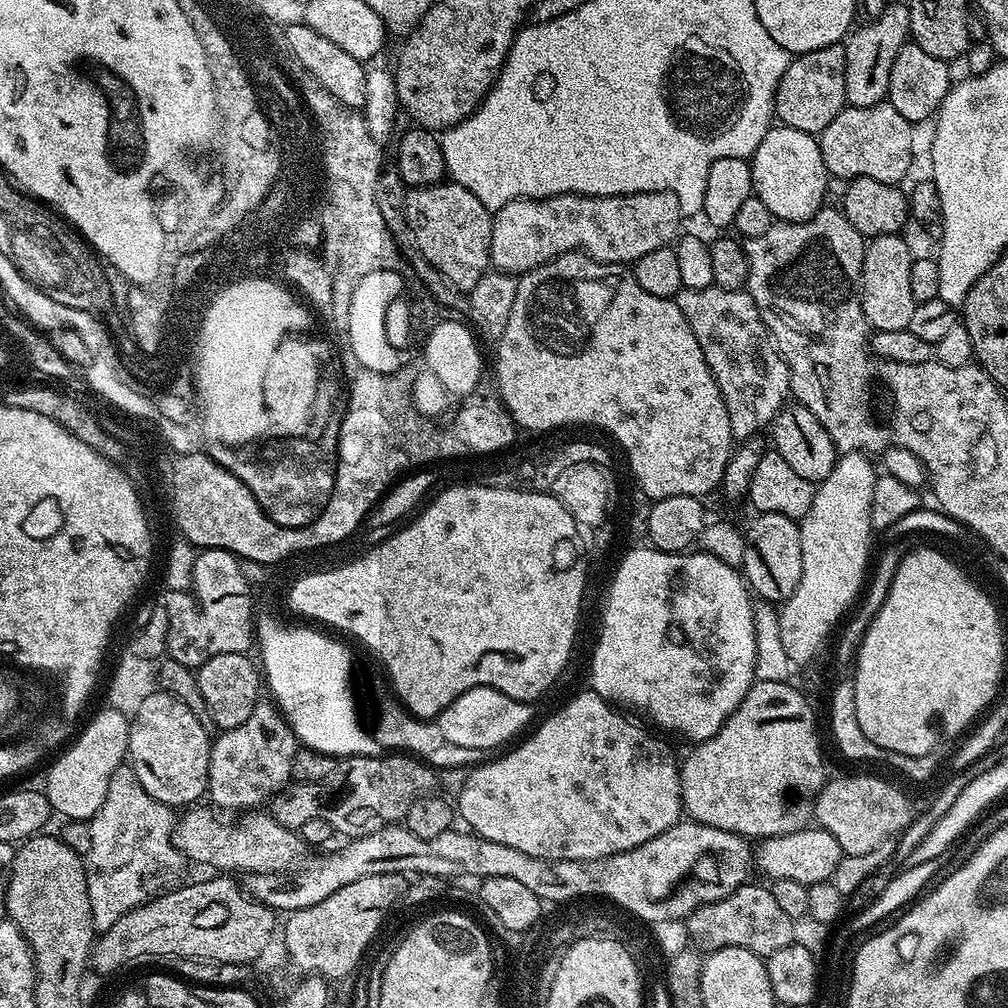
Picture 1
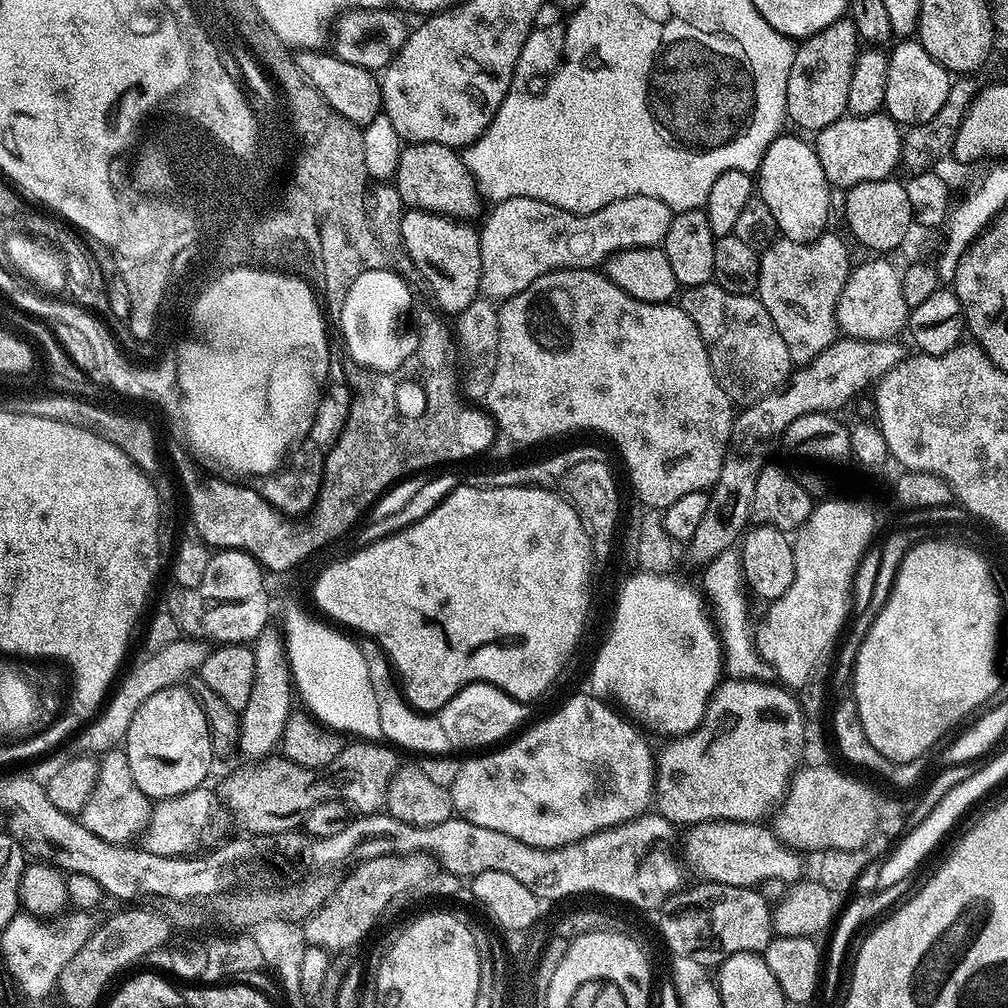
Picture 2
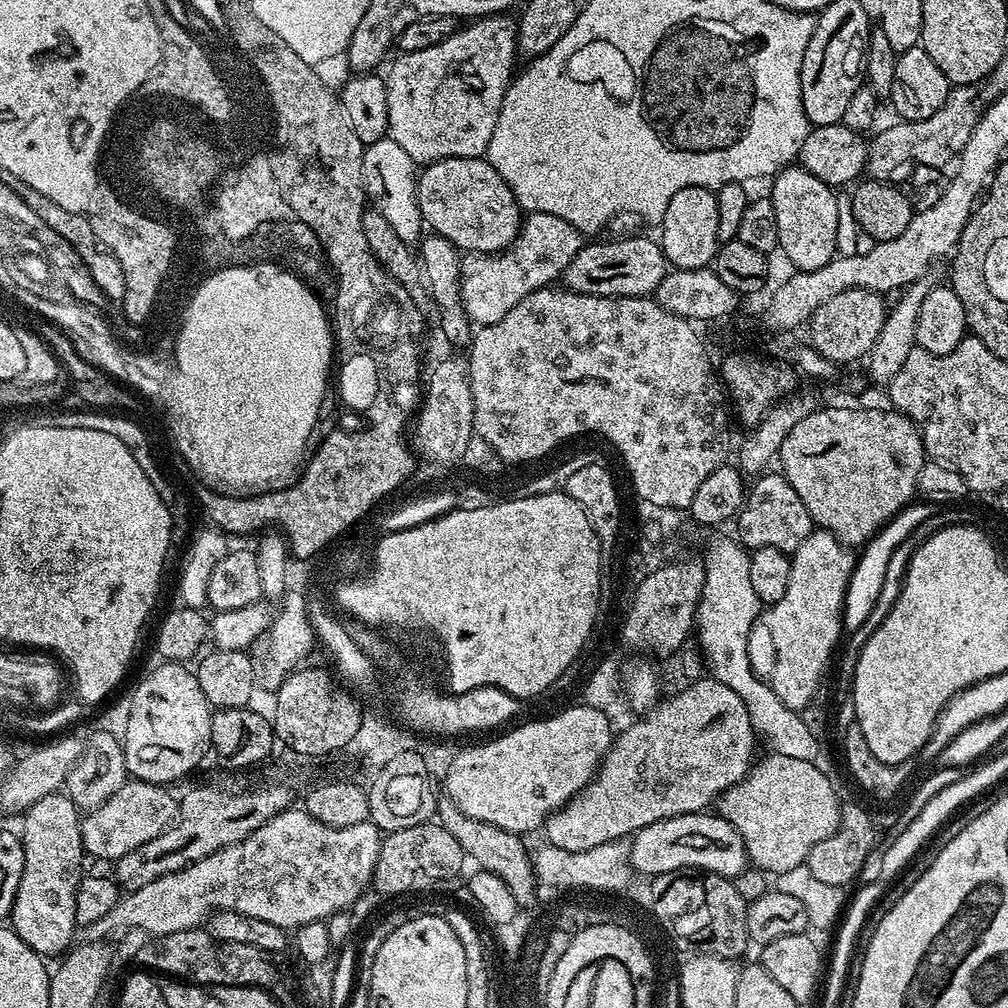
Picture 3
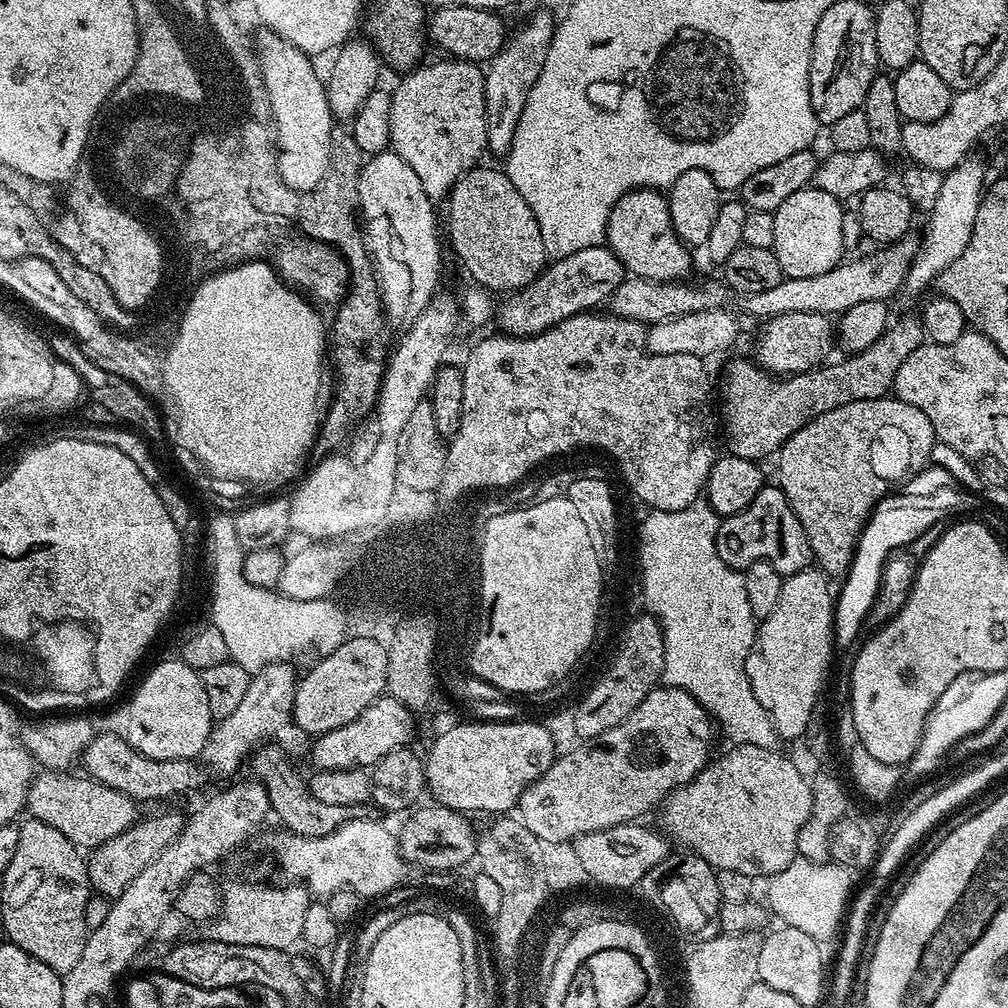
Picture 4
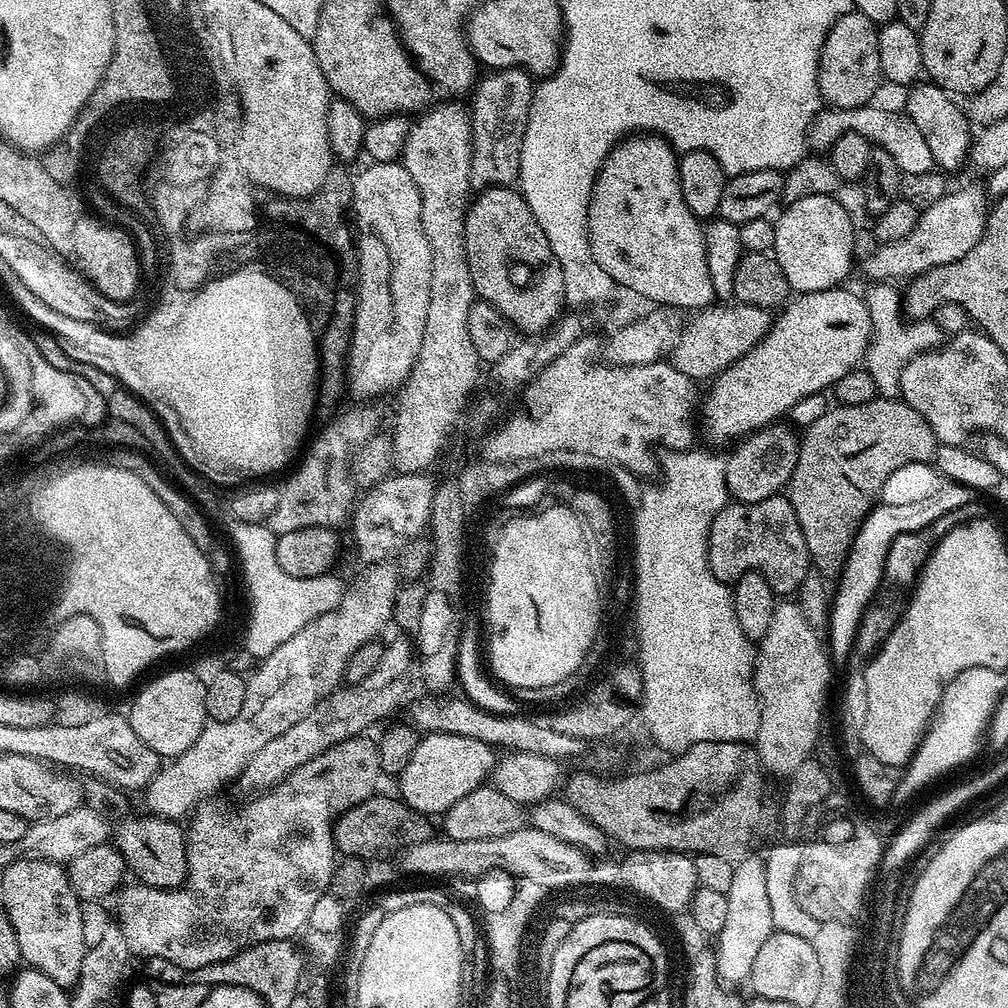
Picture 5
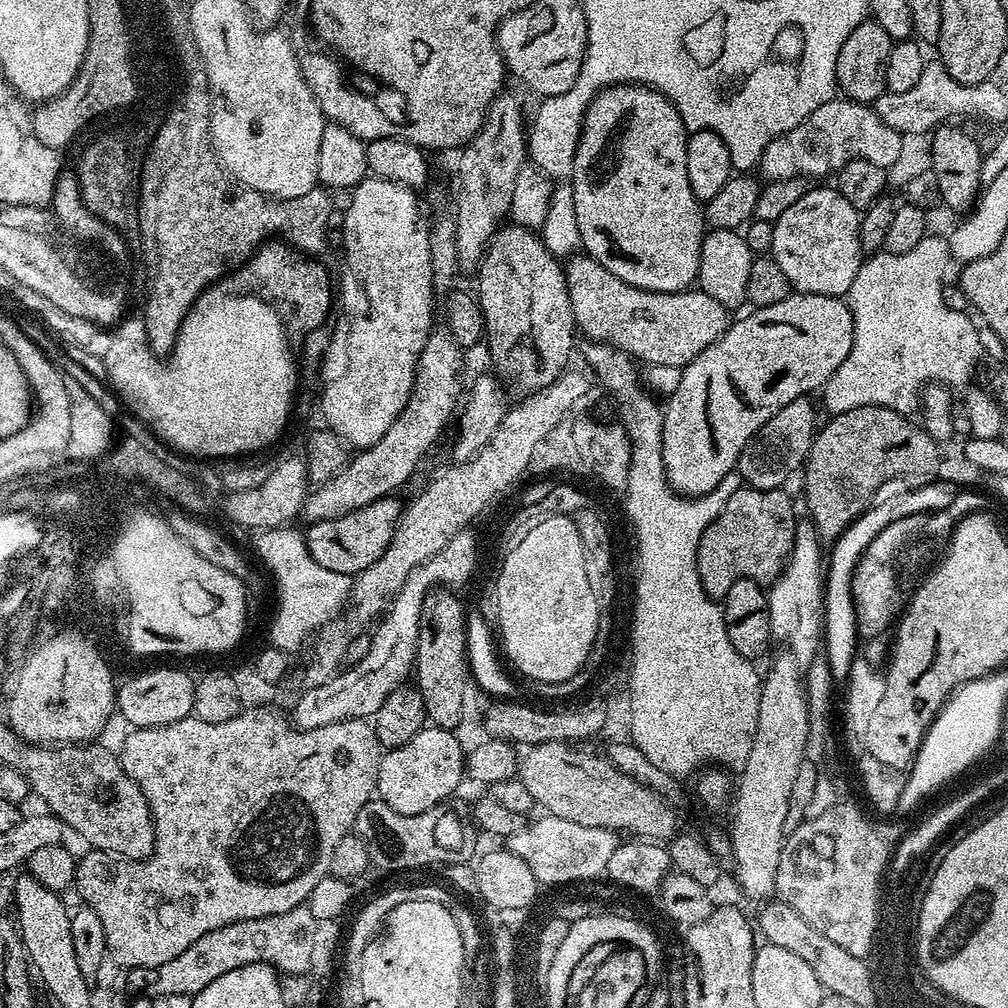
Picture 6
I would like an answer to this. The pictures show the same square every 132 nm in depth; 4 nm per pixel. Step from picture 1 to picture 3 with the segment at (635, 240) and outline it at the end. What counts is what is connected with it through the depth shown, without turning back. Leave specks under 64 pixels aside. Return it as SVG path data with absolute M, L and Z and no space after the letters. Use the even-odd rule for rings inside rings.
M529 212L523 217L520 225L520 233L514 238L509 248L502 252L465 252L460 257L460 298L469 321L473 325L483 326L498 322L498 318L506 318L526 294L530 294L539 288L547 288L555 285L564 275L566 266L574 260L574 254L583 248L585 237L570 222L562 222L552 214L541 212Z

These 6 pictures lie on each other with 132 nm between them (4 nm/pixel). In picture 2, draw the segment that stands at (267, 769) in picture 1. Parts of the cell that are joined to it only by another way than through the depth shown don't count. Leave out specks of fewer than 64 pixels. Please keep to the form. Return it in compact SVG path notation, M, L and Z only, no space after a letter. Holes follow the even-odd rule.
M268 628L252 648L254 654L254 687L250 689L250 699L246 702L244 711L240 713L240 738L238 748L245 752L248 758L263 758L277 751L282 730L288 717L294 710L294 685L292 672L288 665L285 652L285 639L279 631Z

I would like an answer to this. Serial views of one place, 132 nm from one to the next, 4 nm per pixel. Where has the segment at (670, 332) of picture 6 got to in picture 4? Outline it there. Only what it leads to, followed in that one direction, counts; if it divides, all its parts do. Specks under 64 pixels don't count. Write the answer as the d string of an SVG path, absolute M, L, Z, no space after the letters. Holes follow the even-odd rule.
M817 312L782 314L765 319L763 324L764 329L756 340L754 359L757 364L771 373L808 372L811 368L821 367L829 359L828 351L832 348L832 336L834 340L834 324L829 317Z

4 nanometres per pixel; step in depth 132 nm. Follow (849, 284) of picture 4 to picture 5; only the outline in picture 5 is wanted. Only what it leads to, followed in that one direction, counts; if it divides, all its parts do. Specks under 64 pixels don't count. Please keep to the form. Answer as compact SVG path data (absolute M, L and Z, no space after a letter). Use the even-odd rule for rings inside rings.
M968 184L946 195L920 212L918 222L906 238L898 242L880 244L871 256L863 261L864 272L872 282L907 282L934 266L957 261L978 244L985 232L990 211L990 198L983 185Z

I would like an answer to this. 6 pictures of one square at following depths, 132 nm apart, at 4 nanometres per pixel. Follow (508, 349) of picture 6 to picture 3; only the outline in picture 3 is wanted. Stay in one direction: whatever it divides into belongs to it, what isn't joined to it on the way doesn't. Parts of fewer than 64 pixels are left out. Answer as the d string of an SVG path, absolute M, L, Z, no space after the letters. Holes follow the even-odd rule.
M446 158L423 165L416 181L416 201L420 207L421 221L427 227L429 224L432 227L429 229L435 235L449 240L461 253L502 252L511 246L520 233L521 206L514 198L510 186L506 186L502 174L498 174L498 170L494 170L494 166L486 158Z

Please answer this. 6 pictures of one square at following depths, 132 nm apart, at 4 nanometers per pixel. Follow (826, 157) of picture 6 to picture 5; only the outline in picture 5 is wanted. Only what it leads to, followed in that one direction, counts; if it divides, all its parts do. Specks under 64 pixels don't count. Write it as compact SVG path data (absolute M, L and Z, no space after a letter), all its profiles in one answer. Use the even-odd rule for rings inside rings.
M877 106L862 108L828 108L821 110L812 122L810 129L810 144L817 153L827 153L828 149L838 142L844 132L862 134L862 138L872 141L873 145L885 148L888 153L894 154L894 162L904 174L922 174L933 171L934 165L930 146L926 146L926 138L918 131L918 126L903 111L887 112Z

